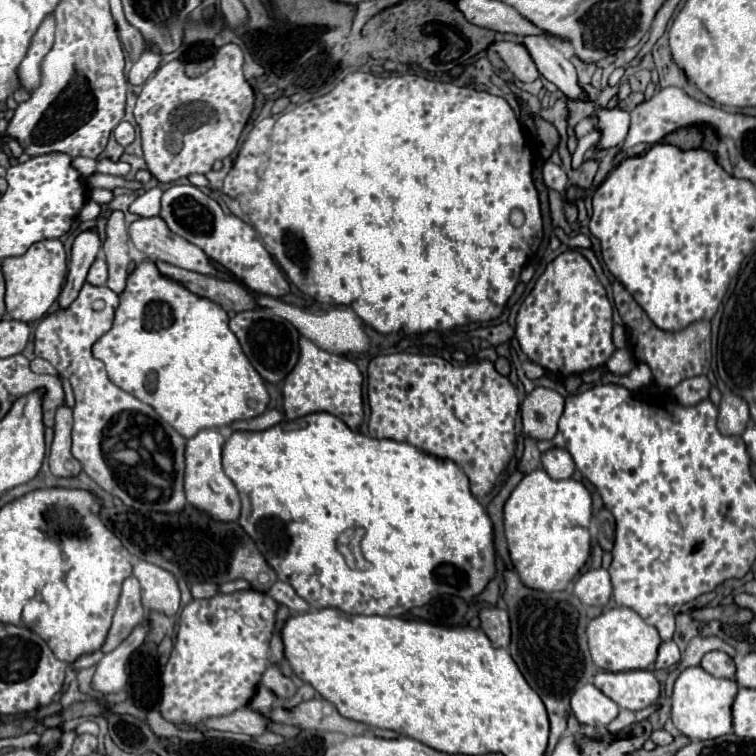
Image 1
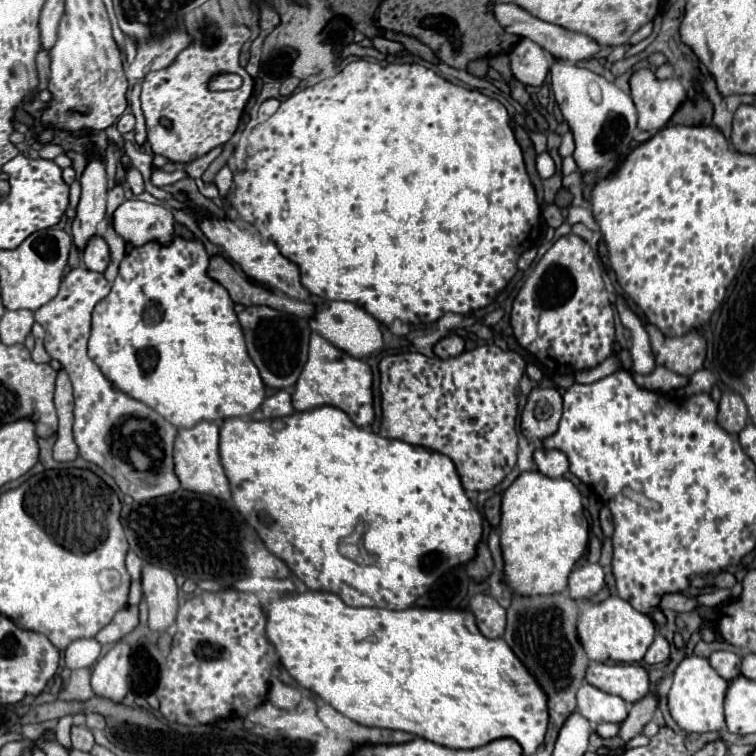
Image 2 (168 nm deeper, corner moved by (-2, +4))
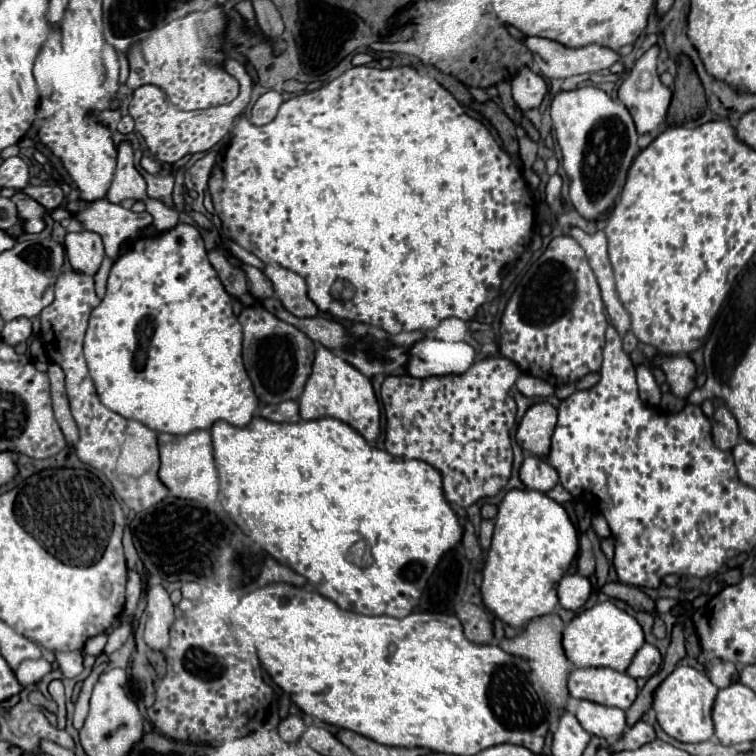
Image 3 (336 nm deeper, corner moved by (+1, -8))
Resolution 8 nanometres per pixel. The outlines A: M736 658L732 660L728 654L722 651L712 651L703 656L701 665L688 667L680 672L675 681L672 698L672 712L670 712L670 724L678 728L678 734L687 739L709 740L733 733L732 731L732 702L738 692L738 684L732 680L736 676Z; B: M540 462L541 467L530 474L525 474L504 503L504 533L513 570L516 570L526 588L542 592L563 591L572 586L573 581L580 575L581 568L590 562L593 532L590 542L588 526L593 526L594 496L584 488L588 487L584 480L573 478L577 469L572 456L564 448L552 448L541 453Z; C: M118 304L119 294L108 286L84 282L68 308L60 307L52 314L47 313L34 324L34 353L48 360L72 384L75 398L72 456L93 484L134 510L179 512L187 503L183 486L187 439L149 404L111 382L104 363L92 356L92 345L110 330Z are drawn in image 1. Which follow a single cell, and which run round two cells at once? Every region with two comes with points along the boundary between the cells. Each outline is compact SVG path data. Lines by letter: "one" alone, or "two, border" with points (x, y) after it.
A: two, border (700, 666), (717, 677), (729, 678), (731, 680)
B: two, border (540, 467), (551, 477), (572, 477)
C: one

